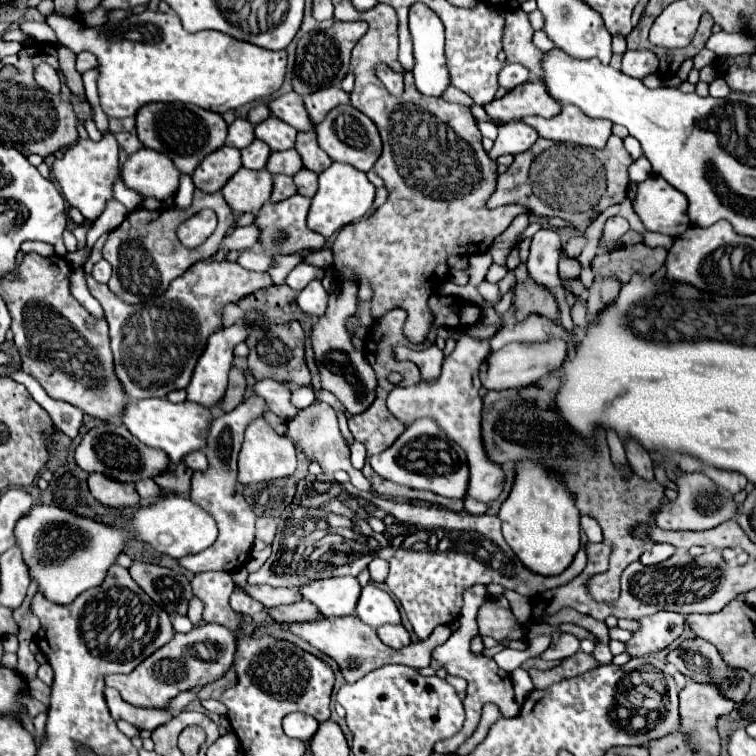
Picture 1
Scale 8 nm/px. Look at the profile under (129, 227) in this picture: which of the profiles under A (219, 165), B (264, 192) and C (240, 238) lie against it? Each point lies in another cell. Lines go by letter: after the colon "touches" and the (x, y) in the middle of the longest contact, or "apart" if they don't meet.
A: touches (207, 191)
B: touches (228, 203)
C: touches (225, 237)

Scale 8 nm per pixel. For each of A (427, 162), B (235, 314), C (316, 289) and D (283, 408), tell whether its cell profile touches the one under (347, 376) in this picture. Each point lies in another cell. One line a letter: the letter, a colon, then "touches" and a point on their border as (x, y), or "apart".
A: touches (347, 281)
B: apart
C: touches (325, 309)
D: apart

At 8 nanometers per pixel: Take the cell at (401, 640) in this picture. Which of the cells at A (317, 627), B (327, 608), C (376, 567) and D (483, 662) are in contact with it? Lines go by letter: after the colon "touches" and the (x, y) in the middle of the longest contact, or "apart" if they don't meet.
A: touches (388, 645)
B: apart
C: apart
D: apart

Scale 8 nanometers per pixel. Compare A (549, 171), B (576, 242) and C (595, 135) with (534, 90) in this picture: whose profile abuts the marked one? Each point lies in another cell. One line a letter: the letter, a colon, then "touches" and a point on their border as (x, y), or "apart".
A: apart
B: apart
C: touches (542, 116)

